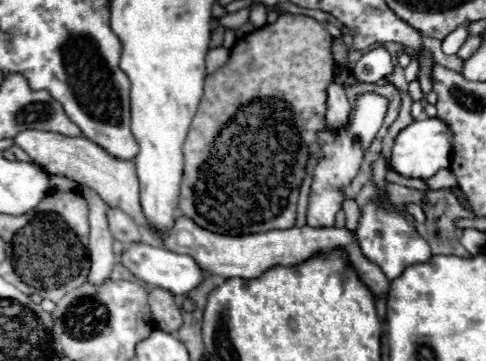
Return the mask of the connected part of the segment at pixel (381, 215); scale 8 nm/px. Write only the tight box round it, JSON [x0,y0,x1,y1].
[356,202,432,280]

